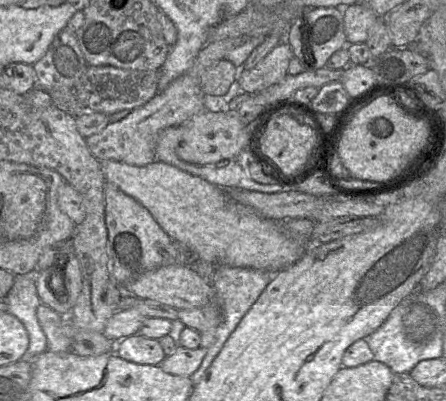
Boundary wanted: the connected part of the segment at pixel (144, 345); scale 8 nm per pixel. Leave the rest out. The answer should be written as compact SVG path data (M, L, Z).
M139 334L120 340L116 348L120 358L142 365L160 365L166 357L157 339Z

